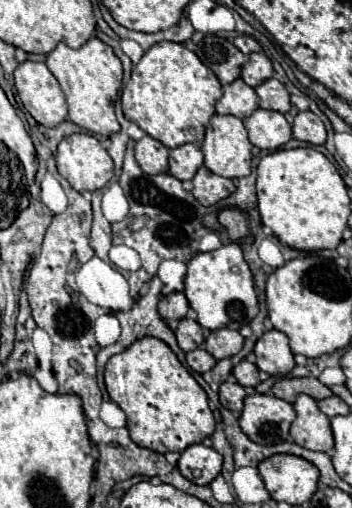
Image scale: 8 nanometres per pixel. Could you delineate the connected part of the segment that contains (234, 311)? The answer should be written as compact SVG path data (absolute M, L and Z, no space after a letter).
M235 242L223 244L219 250L207 254L199 252L189 260L185 296L189 300L189 306L197 312L197 322L207 330L217 328L239 330L241 326L249 324L259 312L253 274L247 262L243 260L241 248Z

